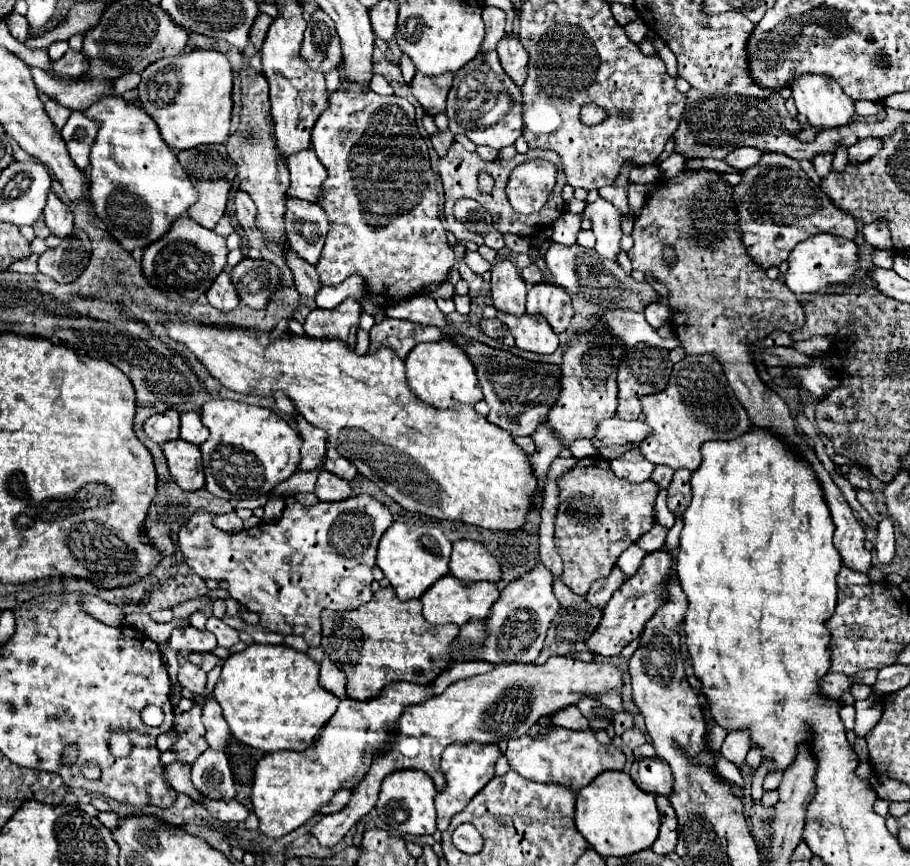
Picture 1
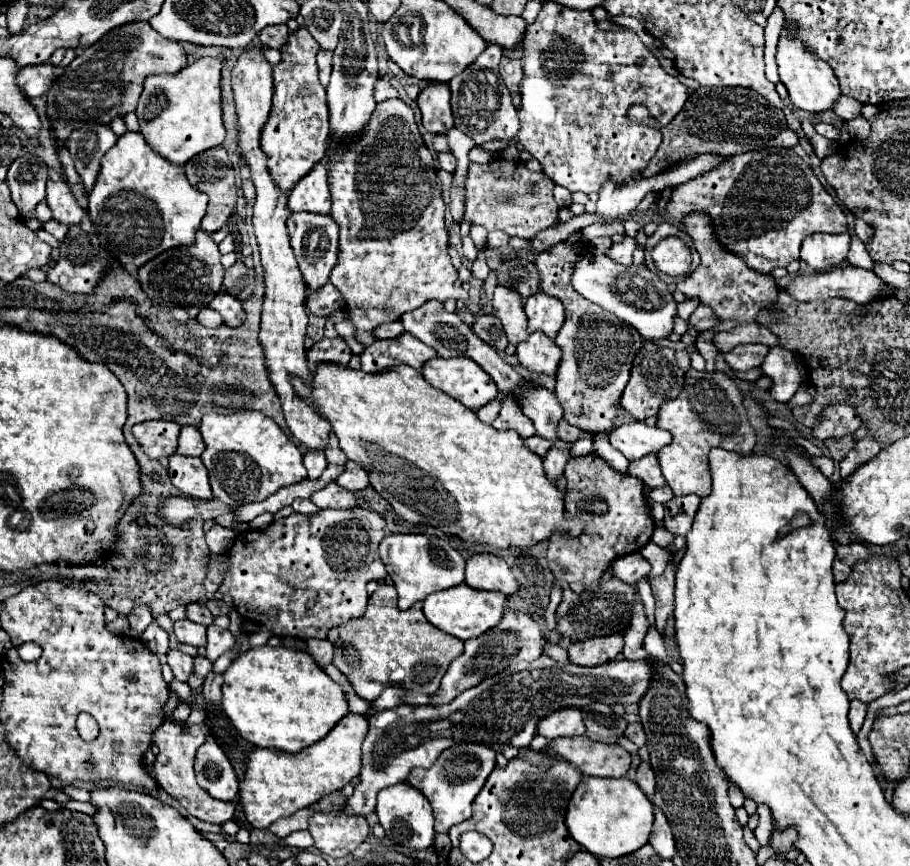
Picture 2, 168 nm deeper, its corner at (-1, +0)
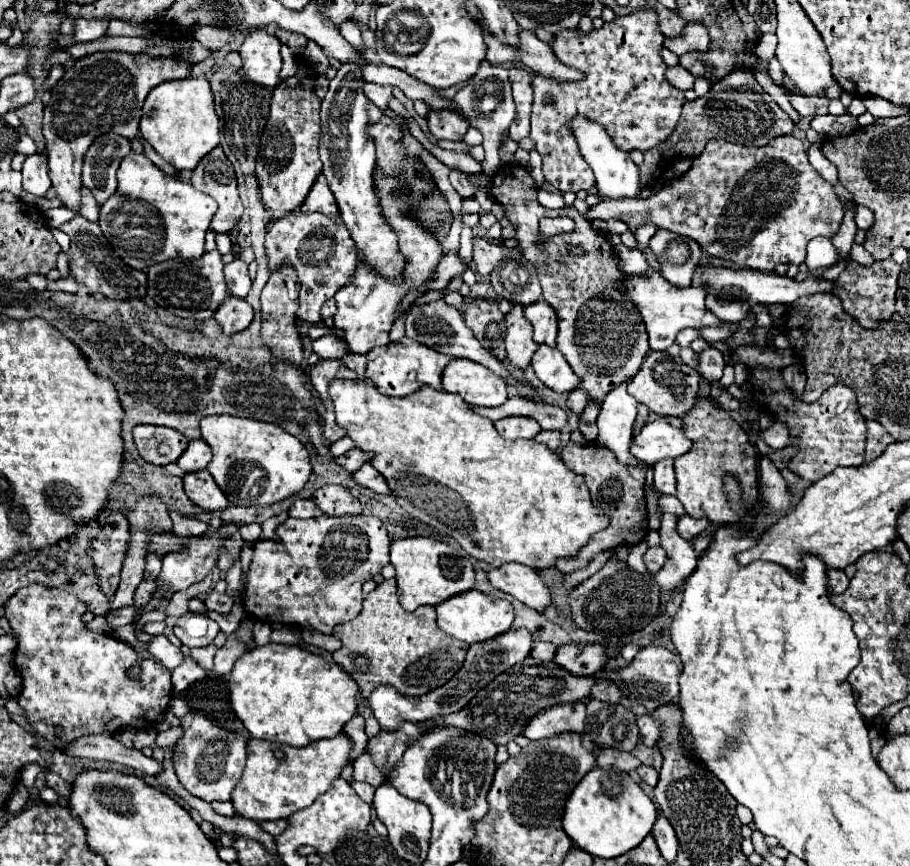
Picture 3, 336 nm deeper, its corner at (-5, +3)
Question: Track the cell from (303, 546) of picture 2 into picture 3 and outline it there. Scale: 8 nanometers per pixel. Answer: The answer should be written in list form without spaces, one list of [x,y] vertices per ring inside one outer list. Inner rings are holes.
[[[319,516],[311,520],[287,518],[275,530],[273,540],[255,542],[255,554],[249,566],[249,580],[245,592],[245,610],[263,624],[287,624],[301,626],[315,632],[331,634],[337,624],[353,620],[361,612],[363,604],[363,582],[371,580],[381,572],[385,564],[389,564],[389,546],[391,540],[387,536],[385,524],[375,516]]]

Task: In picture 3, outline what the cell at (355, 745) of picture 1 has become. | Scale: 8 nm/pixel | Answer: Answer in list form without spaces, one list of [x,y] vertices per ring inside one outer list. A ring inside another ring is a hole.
[[[343,732],[335,738],[311,742],[303,748],[251,738],[247,744],[247,766],[231,798],[235,812],[243,818],[263,822],[281,820],[297,810],[307,808],[317,796],[329,790],[333,778],[341,776],[343,766],[349,762],[351,746],[351,740]]]

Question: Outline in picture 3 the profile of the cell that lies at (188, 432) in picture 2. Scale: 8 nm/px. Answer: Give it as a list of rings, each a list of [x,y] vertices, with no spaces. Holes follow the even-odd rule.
[[[191,440],[187,450],[183,452],[183,456],[177,460],[177,464],[183,472],[205,470],[209,462],[211,462],[211,450],[203,440]]]

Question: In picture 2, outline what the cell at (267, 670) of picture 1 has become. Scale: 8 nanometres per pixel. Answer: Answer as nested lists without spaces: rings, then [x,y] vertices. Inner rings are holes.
[[[253,647],[229,665],[223,679],[223,711],[239,735],[255,747],[297,753],[323,739],[349,713],[343,689],[305,651]]]

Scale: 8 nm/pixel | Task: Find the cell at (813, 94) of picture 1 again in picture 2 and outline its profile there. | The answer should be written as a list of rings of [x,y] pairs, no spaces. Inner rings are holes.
[[[783,29],[781,37],[779,37],[777,65],[779,65],[779,77],[785,83],[787,91],[789,91],[789,101],[797,109],[811,111],[811,113],[829,111],[829,109],[833,109],[833,105],[841,97],[839,81],[835,77],[833,69],[825,61],[821,61],[819,57],[815,57],[811,51],[807,51],[805,45],[791,31],[787,31],[787,29]]]

